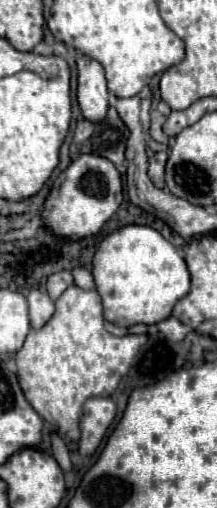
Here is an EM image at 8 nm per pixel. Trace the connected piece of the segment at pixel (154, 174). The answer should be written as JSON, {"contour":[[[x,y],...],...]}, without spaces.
{"contour":[[[163,151],[155,153],[149,159],[149,179],[159,189],[165,187],[165,163],[167,163],[167,153],[163,153]]]}

